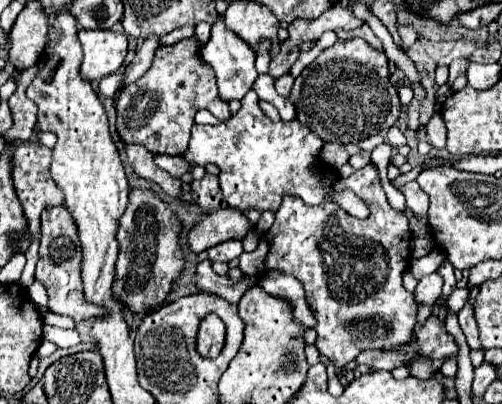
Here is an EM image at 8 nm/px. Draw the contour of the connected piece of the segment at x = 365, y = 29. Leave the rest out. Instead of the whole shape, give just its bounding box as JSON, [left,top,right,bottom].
[337,22,383,52]

